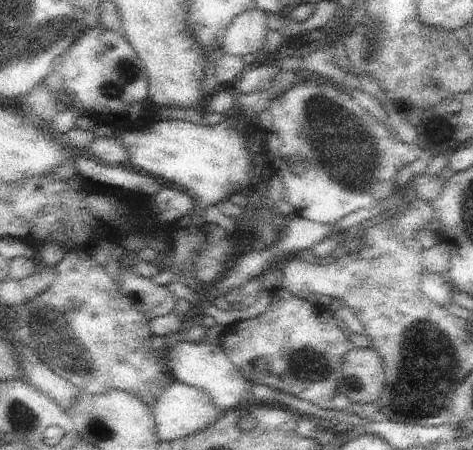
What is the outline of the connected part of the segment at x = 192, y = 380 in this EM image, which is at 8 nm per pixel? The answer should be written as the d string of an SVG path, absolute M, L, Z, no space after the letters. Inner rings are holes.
M191 340L182 341L166 352L166 359L173 377L182 383L206 391L212 397L214 405L224 412L228 409L238 409L242 401L248 401L250 397L254 397L251 391L253 384L226 357L219 343L216 345L216 343L205 341L202 343L194 343Z

